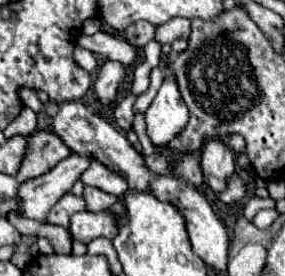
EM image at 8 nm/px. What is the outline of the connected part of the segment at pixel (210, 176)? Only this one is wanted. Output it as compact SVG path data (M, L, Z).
M206 140L200 150L202 170L206 184L212 188L212 192L220 194L226 188L228 176L236 170L236 154L220 140Z

